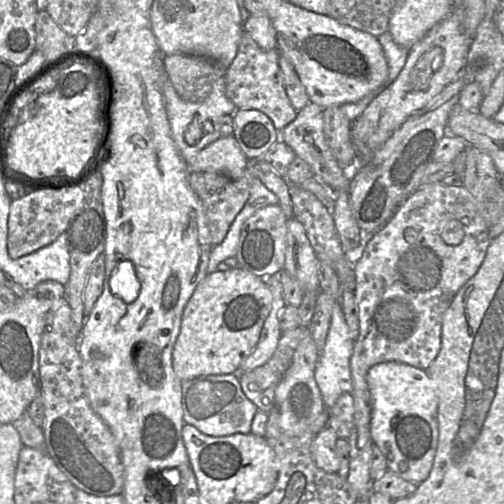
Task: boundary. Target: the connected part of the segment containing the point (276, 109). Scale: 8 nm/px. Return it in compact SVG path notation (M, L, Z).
M246 32L242 33L237 54L224 75L226 96L237 109L255 109L267 115L275 129L280 132L297 116L284 88L282 74L278 67L277 48L264 50Z

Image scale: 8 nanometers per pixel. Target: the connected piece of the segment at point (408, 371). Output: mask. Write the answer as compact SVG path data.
M387 361L369 369L367 384L372 396L370 431L374 443L385 456L390 471L403 480L419 485L429 476L438 445L438 396L432 380L424 369Z

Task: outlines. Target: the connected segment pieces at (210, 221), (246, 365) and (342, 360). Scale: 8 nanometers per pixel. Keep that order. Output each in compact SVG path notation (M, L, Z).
M252 162L249 163L243 177L237 181L219 173L189 171L188 181L203 204L212 246L216 246L224 240L231 224L249 198L254 178L256 177L253 174Z
M279 271L268 277L260 277L272 293L272 307L263 324L255 349L234 373L237 378L239 378L240 373L251 371L264 365L272 357L278 346L282 335L279 326L280 315L286 307L281 284L281 273Z
M336 302L325 345L315 368L315 380L326 409L333 407L343 393L352 392L350 358L354 343L341 305Z

